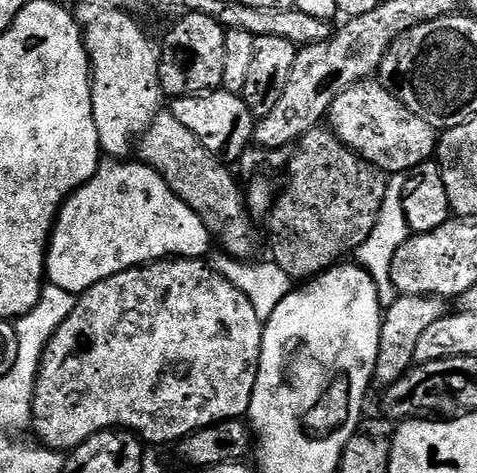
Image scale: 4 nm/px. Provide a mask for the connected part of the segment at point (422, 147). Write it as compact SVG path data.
M379 81L355 83L350 89L343 91L334 100L334 105L330 105L326 123L353 153L361 155L370 166L377 167L379 171L391 173L393 176L400 174L403 176L405 173L415 171L417 167L429 162L436 154L438 142L436 128L426 125L422 117L414 117L414 113L410 113L410 109L406 109L406 105L402 105L402 101L395 99Z

